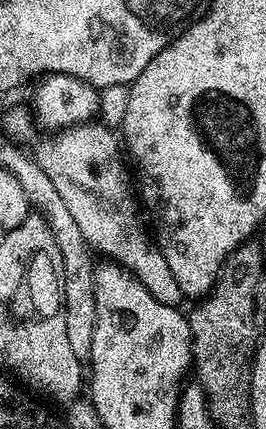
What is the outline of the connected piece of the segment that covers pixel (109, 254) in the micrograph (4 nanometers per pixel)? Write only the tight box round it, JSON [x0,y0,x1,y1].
[34,120,182,307]

